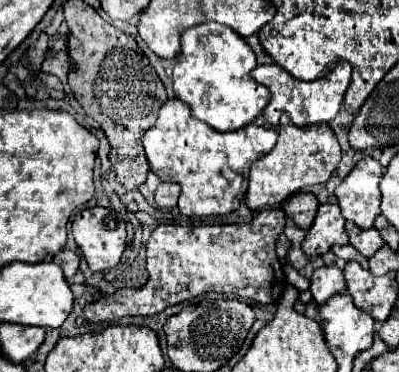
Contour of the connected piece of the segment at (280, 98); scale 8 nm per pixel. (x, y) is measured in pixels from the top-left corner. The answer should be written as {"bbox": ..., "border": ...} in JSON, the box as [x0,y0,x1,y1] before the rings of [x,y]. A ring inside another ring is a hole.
{"bbox":[252,62,352,126],"border":[[[338,62],[336,68],[332,72],[328,72],[328,76],[324,78],[318,78],[314,82],[302,82],[302,80],[294,80],[294,76],[290,76],[284,68],[280,68],[278,64],[262,64],[262,66],[256,66],[252,70],[252,78],[258,82],[258,84],[264,84],[272,98],[270,98],[270,104],[266,106],[264,110],[264,120],[266,120],[266,114],[276,114],[278,112],[288,112],[290,116],[290,122],[294,126],[310,126],[310,124],[318,124],[318,122],[332,122],[334,116],[338,114],[340,106],[342,106],[342,100],[344,100],[344,92],[348,90],[348,84],[350,84],[350,74],[352,74],[352,66],[348,62]]]}

